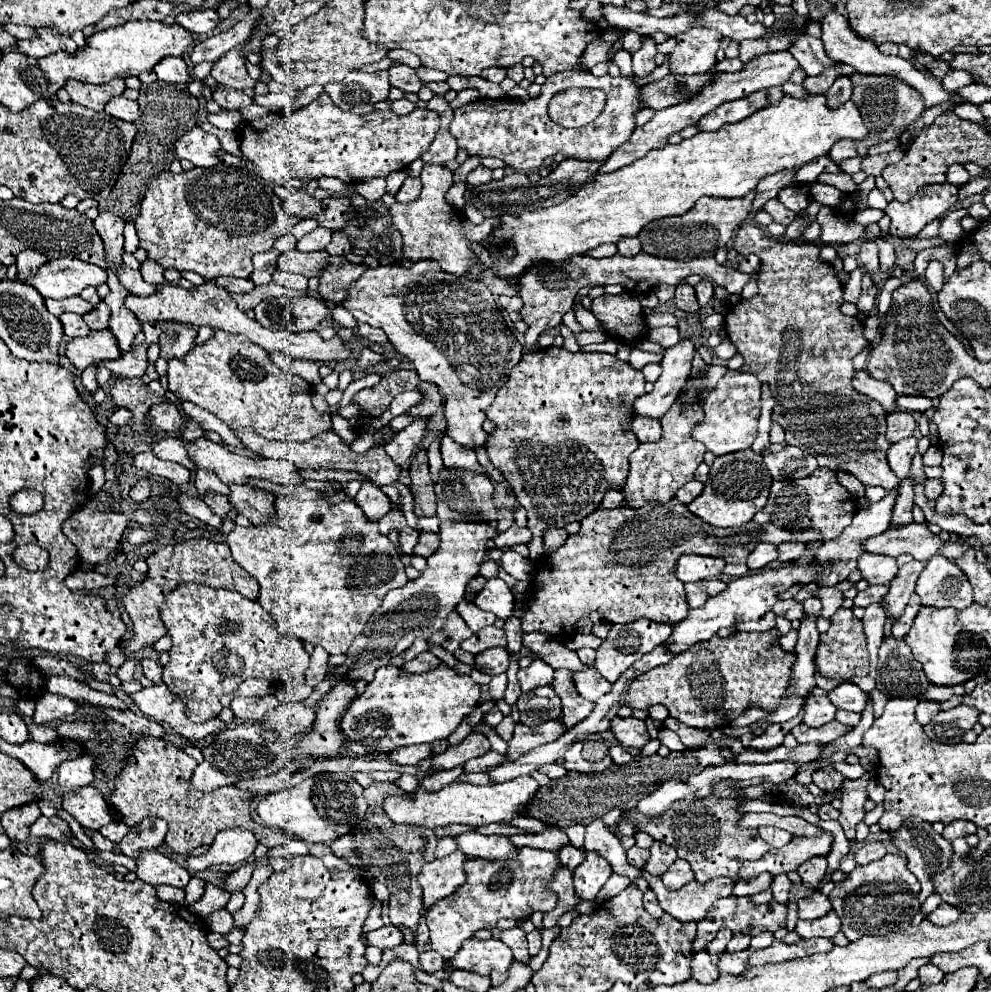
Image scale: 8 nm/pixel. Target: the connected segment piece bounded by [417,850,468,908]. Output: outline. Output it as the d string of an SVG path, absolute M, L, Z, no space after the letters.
M456 850L454 854L434 860L430 864L424 864L422 872L417 877L417 881L422 886L422 902L424 908L430 908L438 900L452 896L460 884L464 884L464 862L468 858Z

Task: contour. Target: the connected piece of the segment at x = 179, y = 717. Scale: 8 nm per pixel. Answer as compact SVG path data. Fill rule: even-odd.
M154 684L150 688L142 688L140 692L130 696L140 712L156 722L168 724L180 736L188 740L204 740L208 734L224 730L226 724L218 718L212 718L204 724L194 724L184 716L184 704L180 704L178 696L172 696L166 684Z

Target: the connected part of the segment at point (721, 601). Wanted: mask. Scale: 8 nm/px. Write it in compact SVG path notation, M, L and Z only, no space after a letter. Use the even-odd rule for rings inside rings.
M814 562L808 566L792 564L792 566L782 566L782 568L770 568L770 570L762 570L762 572L744 576L744 578L736 578L736 580L728 582L728 586L720 594L708 598L702 608L690 610L682 622L674 624L672 634L662 644L666 646L666 650L670 654L674 654L674 656L682 654L682 652L690 650L696 642L710 640L724 626L736 626L746 620L760 620L766 612L772 610L772 606L778 600L794 598L804 584L814 582L814 580L816 580Z

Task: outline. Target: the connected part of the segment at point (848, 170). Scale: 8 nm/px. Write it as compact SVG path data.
M856 156L856 158L848 158L848 160L842 160L840 162L840 170L844 172L844 174L856 174L856 172L860 172L860 162L862 162L862 158L860 156Z

